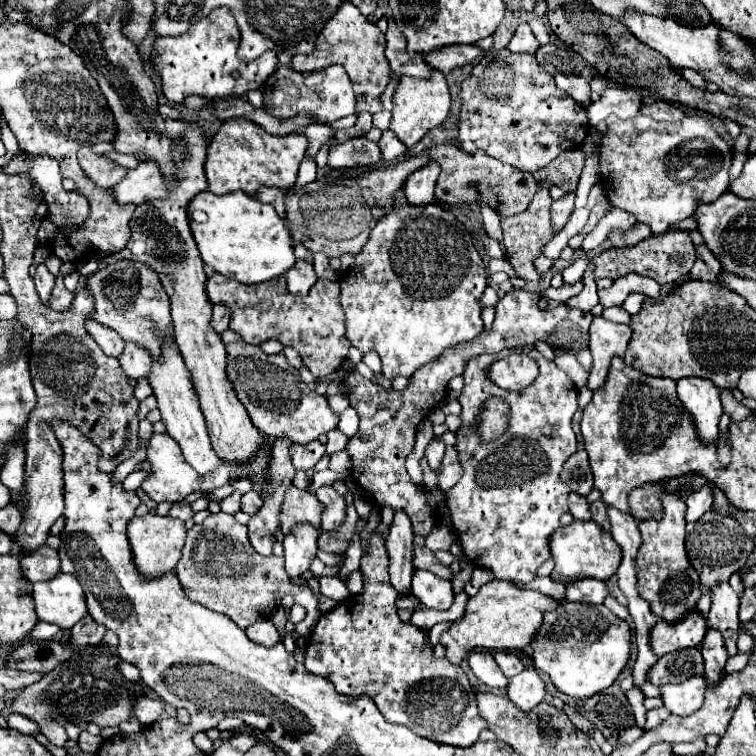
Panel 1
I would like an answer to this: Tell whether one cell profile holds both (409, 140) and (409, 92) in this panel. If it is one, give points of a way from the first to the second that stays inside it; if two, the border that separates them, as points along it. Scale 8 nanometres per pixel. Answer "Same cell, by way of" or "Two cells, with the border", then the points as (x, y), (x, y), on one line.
Same cell, by way of (407, 130), (420, 113)

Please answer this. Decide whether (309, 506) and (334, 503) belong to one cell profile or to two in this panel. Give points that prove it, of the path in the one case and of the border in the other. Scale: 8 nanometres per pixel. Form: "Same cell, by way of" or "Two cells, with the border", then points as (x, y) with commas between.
Two cells, with the border (313, 490), (315, 497), (317, 497), (317, 499), (321, 501), (321, 503), (324, 505), (324, 513), (322, 516), (323, 531)

